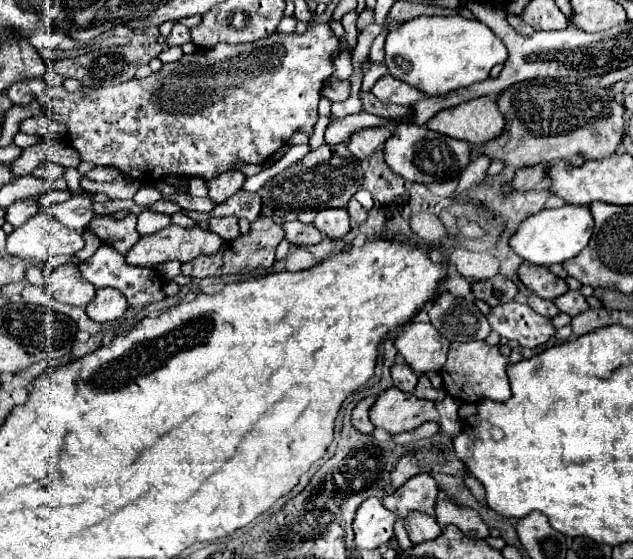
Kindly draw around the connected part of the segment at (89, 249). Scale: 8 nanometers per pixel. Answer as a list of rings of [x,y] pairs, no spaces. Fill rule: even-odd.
[[[84,230],[84,232],[82,232],[82,236],[84,236],[86,246],[78,252],[78,256],[84,260],[84,258],[90,258],[90,254],[94,254],[94,252],[96,252],[96,248],[100,248],[100,236],[96,236],[92,230],[90,230],[90,232],[88,232],[88,230]]]

